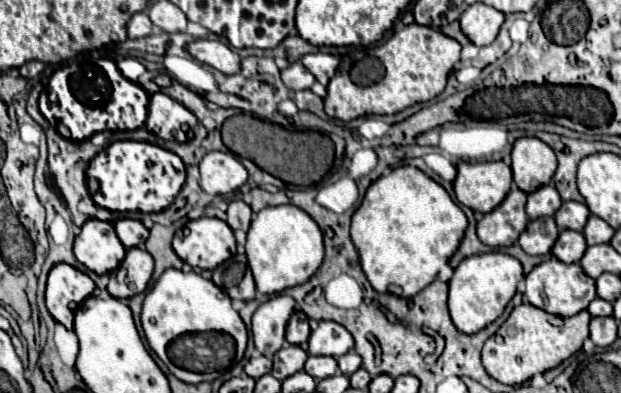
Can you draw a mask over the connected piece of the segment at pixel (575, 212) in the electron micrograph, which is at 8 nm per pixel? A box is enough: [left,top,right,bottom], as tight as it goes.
[555,201,589,231]

